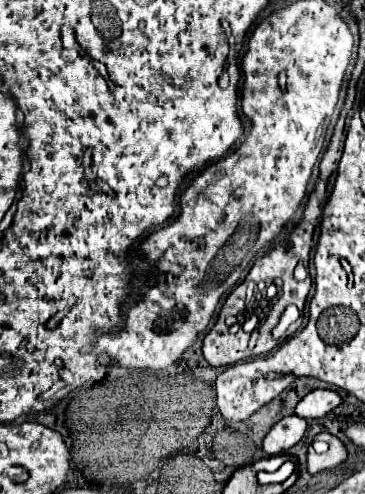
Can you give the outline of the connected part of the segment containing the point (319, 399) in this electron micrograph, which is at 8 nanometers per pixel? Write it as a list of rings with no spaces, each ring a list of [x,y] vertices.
[[[316,389],[310,391],[298,405],[296,405],[296,415],[302,419],[318,419],[330,413],[334,407],[342,403],[342,397],[334,391],[328,389]]]

